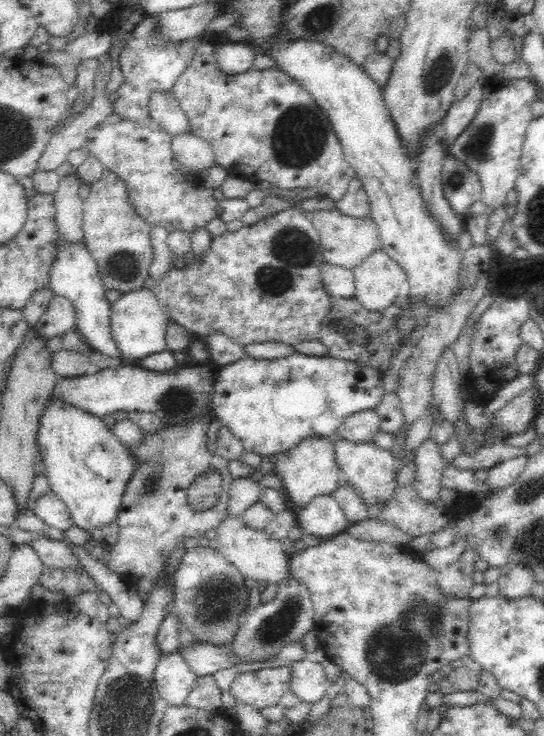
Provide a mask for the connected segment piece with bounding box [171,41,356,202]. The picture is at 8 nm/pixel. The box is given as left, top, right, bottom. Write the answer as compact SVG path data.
M198 42L196 48L193 48L190 64L178 75L171 88L188 117L190 132L211 146L217 164L223 166L232 177L264 181L288 190L314 188L318 194L338 202L356 175L345 159L343 146L327 115L311 94L295 79L275 67L265 70L252 68L240 74L226 74L217 67L215 49L216 46L212 44Z

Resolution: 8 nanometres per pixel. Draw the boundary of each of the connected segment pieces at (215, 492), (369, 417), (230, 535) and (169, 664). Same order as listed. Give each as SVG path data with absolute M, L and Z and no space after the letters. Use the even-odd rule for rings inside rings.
M208 469L199 474L187 488L187 501L194 511L204 512L214 508L222 498L222 475L218 469Z
M364 410L346 418L335 430L335 437L354 443L374 442L380 424L380 417L375 410Z
M227 516L226 520L220 522L220 526L215 528L215 539L221 553L234 565L244 578L252 578L259 582L281 583L284 579L290 578L289 556L282 548L282 544L270 538L264 530L256 530L248 527L241 516L233 518Z
M178 652L162 654L153 675L158 694L169 706L184 705L198 677Z

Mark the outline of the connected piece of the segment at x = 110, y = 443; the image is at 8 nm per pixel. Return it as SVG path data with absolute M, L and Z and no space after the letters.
M51 398L40 418L37 442L37 454L44 462L49 490L68 508L73 526L90 532L92 529L116 522L124 489L134 474L135 461L130 455L129 448L113 436L111 429L102 422L102 418L94 417L94 414L88 414L76 406L71 406L62 398L58 400Z

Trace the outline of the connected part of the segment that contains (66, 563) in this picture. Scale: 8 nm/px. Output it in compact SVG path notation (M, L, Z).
M39 537L29 545L36 551L44 567L60 569L77 569L82 567L78 557L63 542Z

